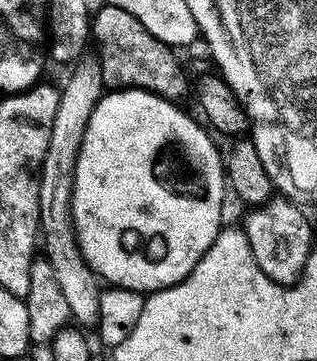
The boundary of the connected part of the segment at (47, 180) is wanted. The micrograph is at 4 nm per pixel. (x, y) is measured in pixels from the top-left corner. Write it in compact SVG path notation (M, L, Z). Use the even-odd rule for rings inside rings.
M89 54L72 69L69 81L61 88L59 110L51 122L51 138L47 138L47 158L43 158L39 178L39 214L44 255L55 266L55 278L63 286L63 298L67 298L69 312L78 325L96 325L99 318L99 298L103 291L102 281L93 267L86 262L73 225L73 187L79 150L83 146L83 134L87 134L87 122L106 91L101 73L101 62L96 55Z

